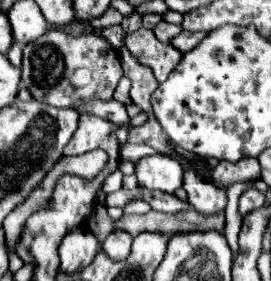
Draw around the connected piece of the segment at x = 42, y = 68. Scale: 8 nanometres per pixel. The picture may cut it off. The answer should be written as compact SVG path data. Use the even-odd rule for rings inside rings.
M61 28L47 30L35 42L25 44L23 48L23 66L21 66L21 80L31 96L39 102L57 106L57 108L71 108L79 98L103 98L109 100L123 76L121 64L109 46L107 40L95 36L91 32L73 36ZM77 70L87 70L87 82L73 82Z

